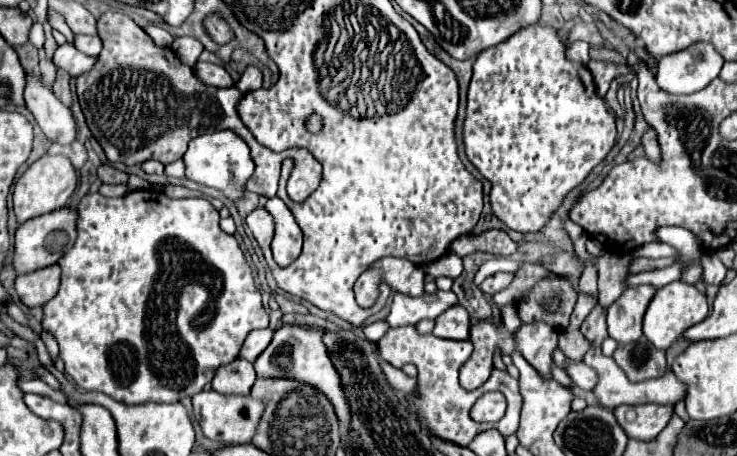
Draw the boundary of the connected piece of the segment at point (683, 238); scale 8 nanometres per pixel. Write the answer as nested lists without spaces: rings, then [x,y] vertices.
[[[661,228],[657,236],[661,238],[661,242],[677,248],[683,260],[697,260],[703,254],[703,248],[699,248],[699,240],[695,240],[693,234],[685,232],[685,228]]]

